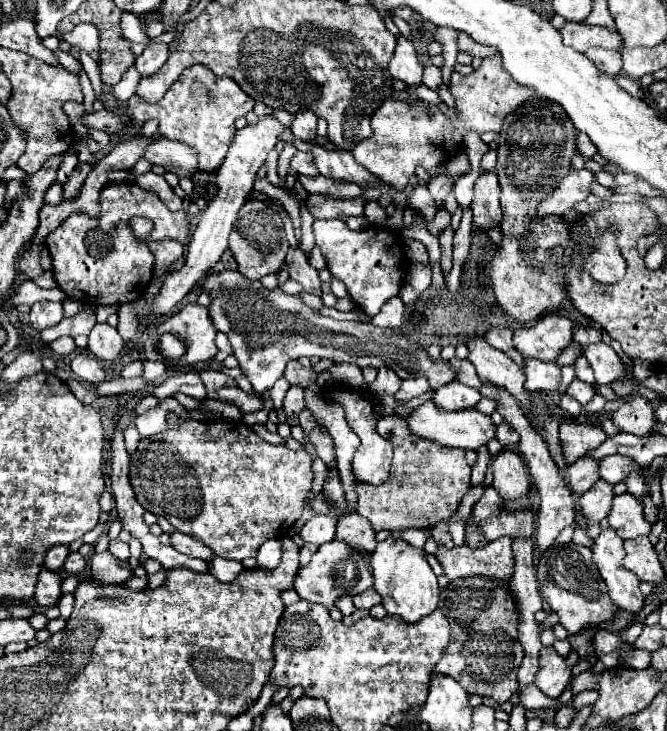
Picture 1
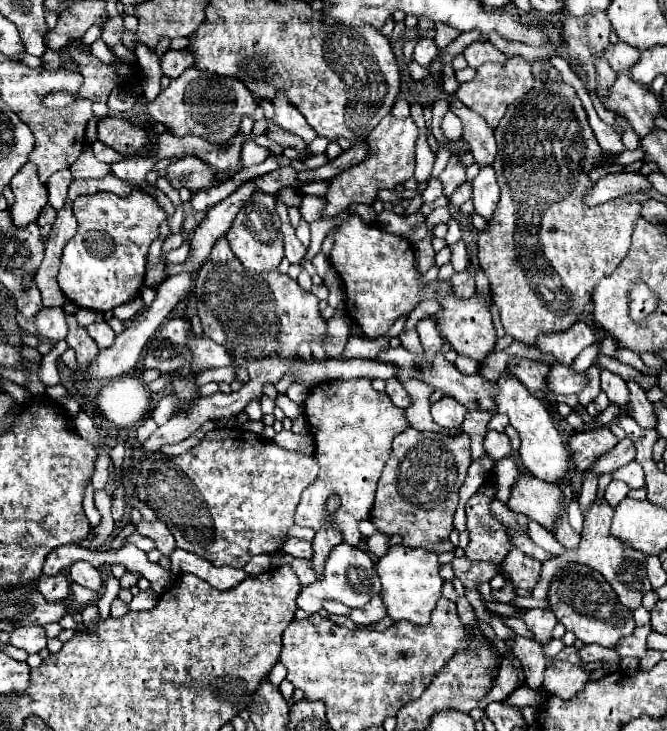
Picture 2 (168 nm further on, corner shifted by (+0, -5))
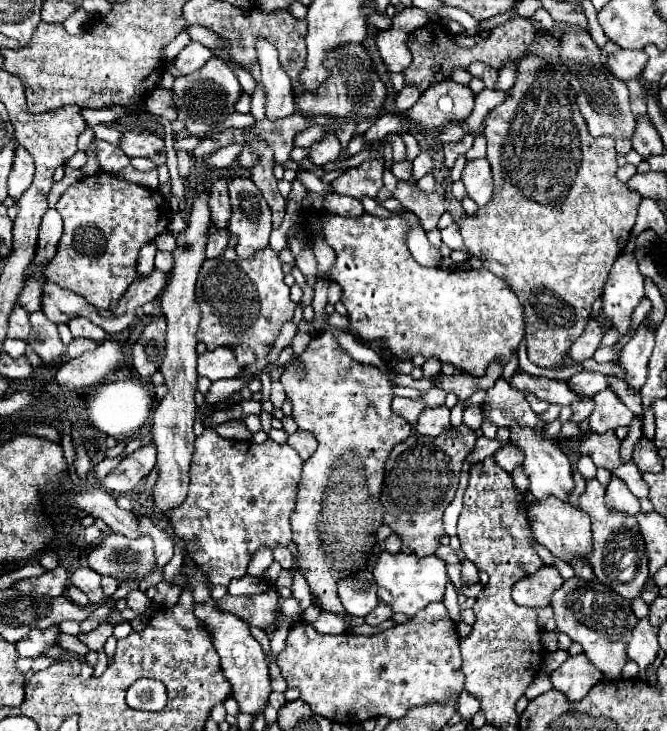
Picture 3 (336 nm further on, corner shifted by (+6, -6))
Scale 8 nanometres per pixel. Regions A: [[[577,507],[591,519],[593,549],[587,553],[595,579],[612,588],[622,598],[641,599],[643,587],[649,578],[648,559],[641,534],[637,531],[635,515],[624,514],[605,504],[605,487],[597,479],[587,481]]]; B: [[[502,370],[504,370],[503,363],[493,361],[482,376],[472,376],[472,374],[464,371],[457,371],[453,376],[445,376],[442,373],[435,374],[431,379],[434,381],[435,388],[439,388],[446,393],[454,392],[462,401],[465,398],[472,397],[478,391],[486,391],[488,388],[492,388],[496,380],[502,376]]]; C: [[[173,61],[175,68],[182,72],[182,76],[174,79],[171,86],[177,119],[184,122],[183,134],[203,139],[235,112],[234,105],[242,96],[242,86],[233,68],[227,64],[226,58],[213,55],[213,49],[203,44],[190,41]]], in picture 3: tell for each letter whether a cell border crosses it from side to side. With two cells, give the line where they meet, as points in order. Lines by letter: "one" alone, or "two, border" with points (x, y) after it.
A: one
B: one
C: two, border (213, 55), (191, 74), (182, 75)

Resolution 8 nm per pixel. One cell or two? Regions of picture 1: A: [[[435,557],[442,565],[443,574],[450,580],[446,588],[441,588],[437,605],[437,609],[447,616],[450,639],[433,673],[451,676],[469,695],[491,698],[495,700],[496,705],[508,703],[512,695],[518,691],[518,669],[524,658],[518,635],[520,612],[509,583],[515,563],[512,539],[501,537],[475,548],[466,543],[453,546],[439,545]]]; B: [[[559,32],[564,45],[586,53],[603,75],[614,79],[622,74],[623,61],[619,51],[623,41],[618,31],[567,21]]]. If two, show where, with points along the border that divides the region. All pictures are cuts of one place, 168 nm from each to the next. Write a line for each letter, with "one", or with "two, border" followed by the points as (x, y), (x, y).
A: two, border (450, 581), (455, 577), (465, 576), (487, 576), (490, 579), (508, 581)
B: two, border (618, 51), (596, 45), (590, 46), (584, 52)

